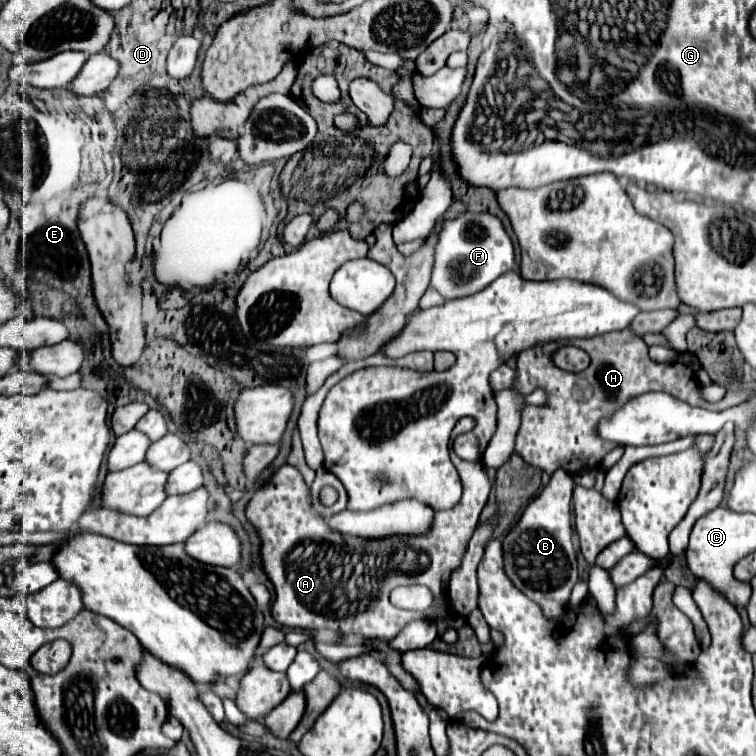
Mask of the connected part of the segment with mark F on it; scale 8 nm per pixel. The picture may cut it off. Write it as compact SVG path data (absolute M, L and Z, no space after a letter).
M488 211L464 213L460 215L460 219L448 221L442 227L436 245L436 259L430 285L444 299L468 297L488 287L500 275L508 273L512 265L514 265L514 245L508 233L504 231L502 221Z

